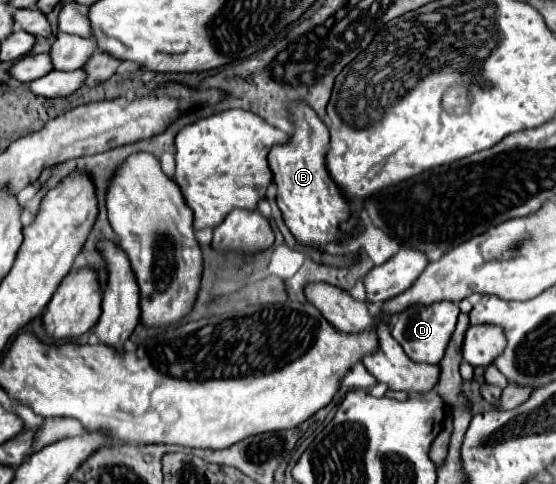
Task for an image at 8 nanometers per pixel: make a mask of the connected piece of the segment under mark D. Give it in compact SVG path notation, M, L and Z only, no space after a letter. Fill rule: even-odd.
M436 302L432 306L412 306L392 318L392 336L404 348L410 360L420 364L438 364L444 358L450 336L456 328L456 318L460 310L454 302Z

